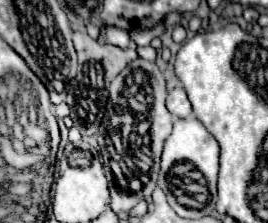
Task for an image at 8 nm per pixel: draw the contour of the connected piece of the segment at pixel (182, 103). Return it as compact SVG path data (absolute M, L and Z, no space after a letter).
M174 88L168 92L166 108L176 118L190 118L192 116L192 104L190 104L184 88Z

